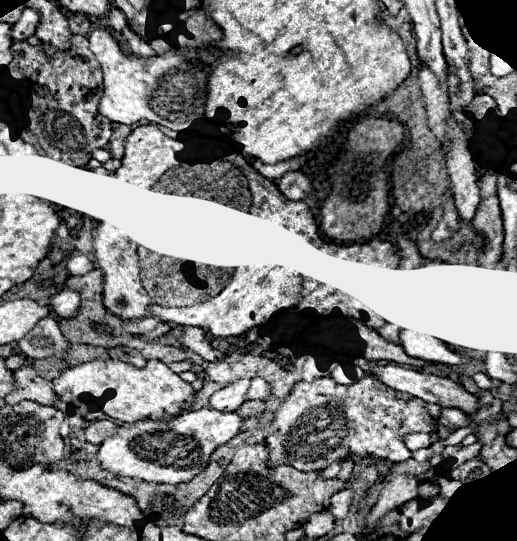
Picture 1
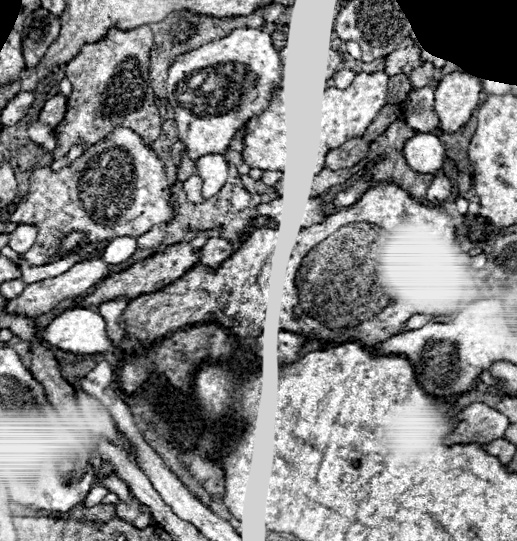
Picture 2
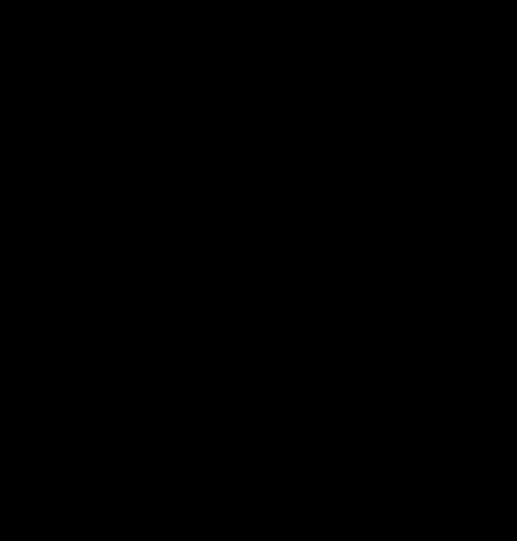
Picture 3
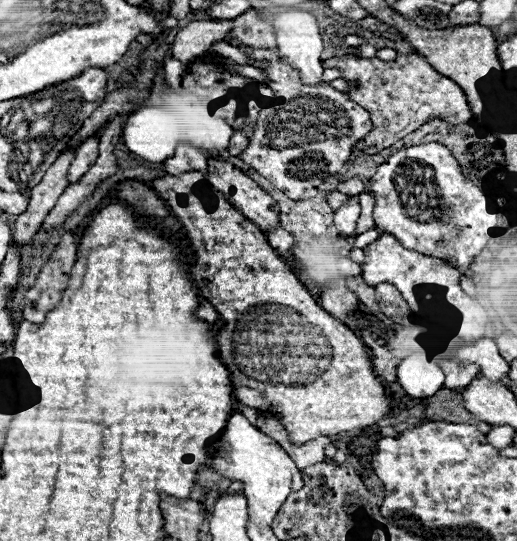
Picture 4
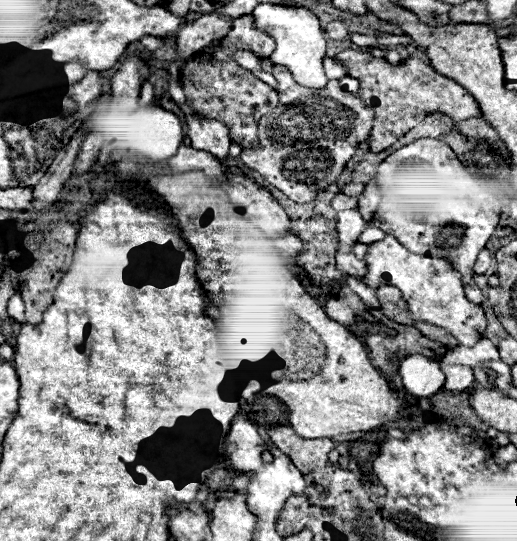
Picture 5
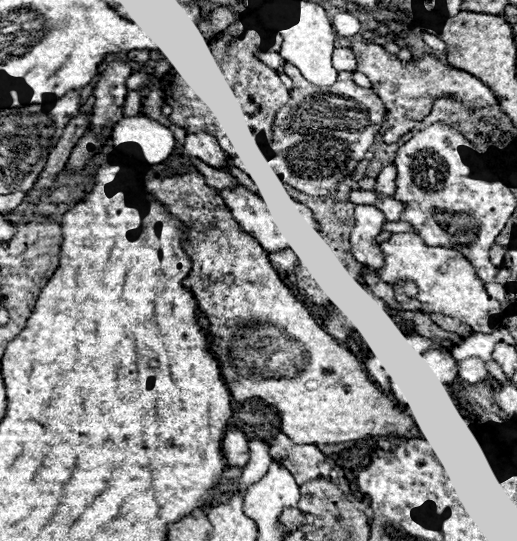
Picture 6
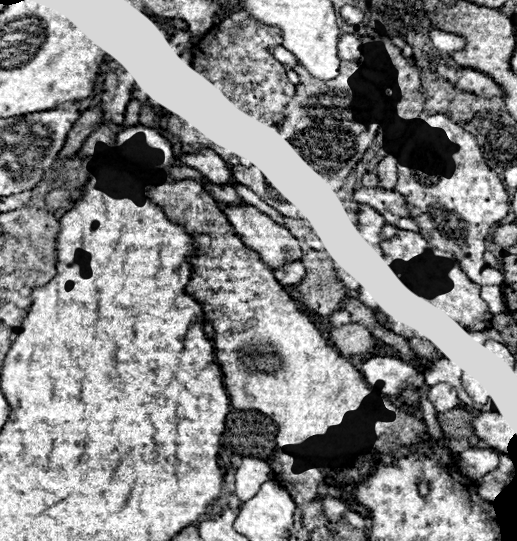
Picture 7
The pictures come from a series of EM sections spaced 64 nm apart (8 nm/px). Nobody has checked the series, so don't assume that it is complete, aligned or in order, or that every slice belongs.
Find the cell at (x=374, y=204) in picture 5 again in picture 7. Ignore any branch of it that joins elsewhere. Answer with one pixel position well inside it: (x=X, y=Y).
(x=388, y=175)

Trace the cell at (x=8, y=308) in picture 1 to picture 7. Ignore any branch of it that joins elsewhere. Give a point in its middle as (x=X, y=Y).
(x=500, y=432)

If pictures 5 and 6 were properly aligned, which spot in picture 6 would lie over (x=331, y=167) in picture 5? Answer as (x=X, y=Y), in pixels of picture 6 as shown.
(x=342, y=160)

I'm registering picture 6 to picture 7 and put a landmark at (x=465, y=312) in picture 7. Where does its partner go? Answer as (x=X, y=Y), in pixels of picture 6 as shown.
(x=473, y=312)

